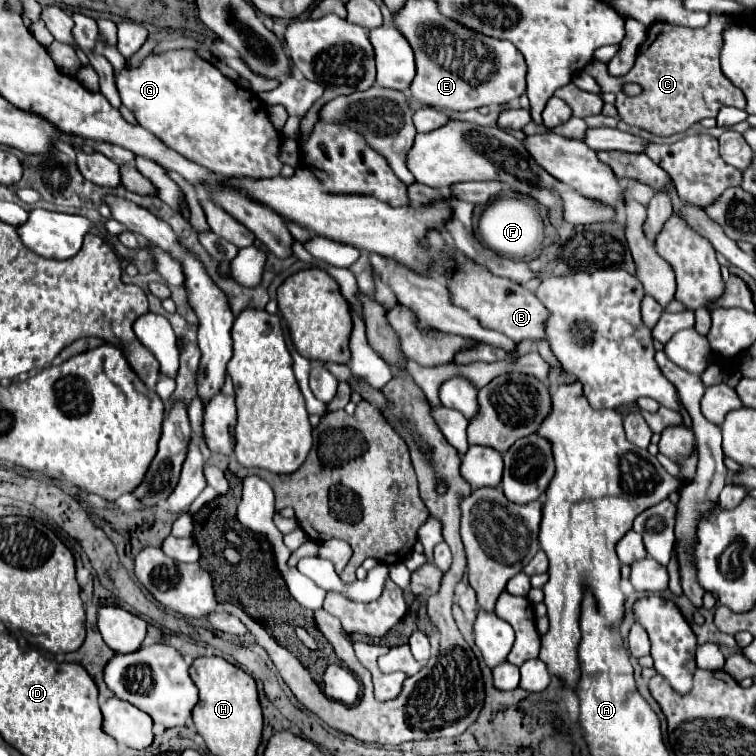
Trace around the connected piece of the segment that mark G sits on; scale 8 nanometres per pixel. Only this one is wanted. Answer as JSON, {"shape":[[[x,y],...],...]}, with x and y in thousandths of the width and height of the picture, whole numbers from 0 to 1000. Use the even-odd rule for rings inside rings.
{"shape":[[[255,65],[197,70],[184,89],[165,86],[160,94],[152,94],[152,110],[163,139],[179,152],[181,163],[216,184],[221,194],[247,205],[247,210],[284,226],[298,237],[358,237],[372,229],[372,179],[358,165],[351,136],[337,120],[321,118],[311,107],[300,104],[287,89],[266,78]]]}

